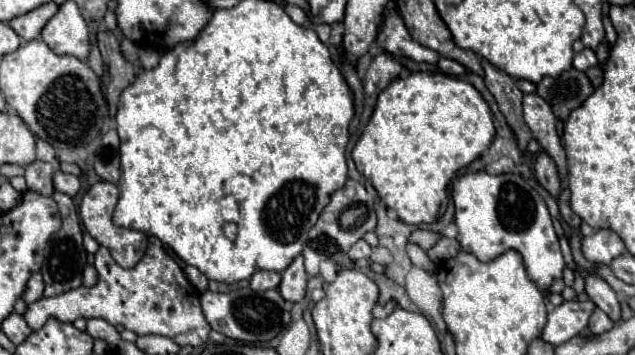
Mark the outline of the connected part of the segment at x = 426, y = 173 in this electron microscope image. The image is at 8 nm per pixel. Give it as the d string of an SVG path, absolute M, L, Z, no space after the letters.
M411 73L405 79L395 79L381 91L371 121L367 123L361 139L353 147L353 161L357 171L375 187L381 201L391 207L403 223L421 225L437 221L449 205L449 183L455 173L475 161L493 141L495 127L491 109L479 91L461 79L443 73Z

